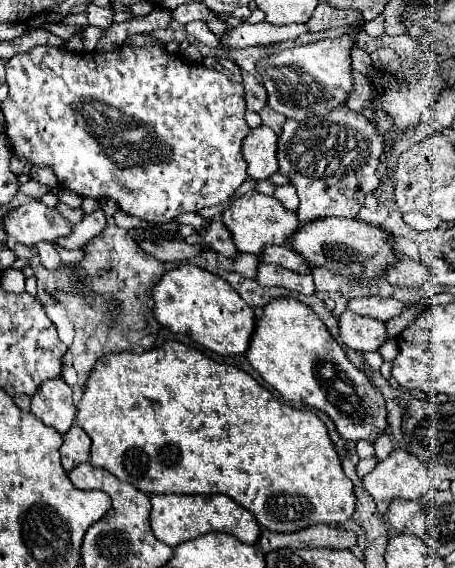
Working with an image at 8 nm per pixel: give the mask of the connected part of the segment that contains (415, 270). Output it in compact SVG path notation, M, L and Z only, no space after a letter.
M402 259L398 265L392 265L388 267L384 279L390 283L390 285L396 285L396 287L410 287L410 289L418 289L422 287L426 281L430 281L428 277L428 269L418 263L418 261L412 261L412 259Z

